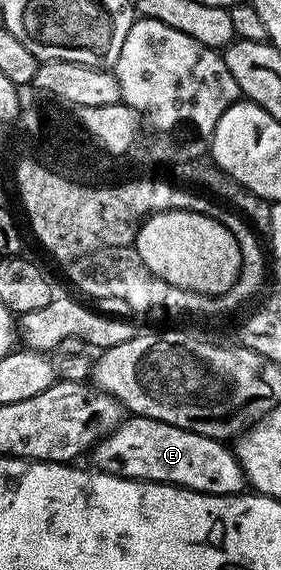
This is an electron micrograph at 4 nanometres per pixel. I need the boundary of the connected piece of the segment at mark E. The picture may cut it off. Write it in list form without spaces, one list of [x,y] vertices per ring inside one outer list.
[[[131,415],[124,418],[113,433],[109,433],[90,452],[94,470],[104,471],[122,479],[143,479],[147,483],[172,483],[190,491],[200,491],[206,495],[238,495],[244,490],[243,470],[234,450],[226,442],[210,439],[189,429],[177,429],[177,425],[165,425],[165,421],[153,421],[149,417]]]

